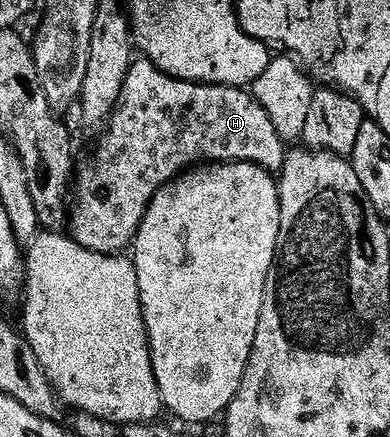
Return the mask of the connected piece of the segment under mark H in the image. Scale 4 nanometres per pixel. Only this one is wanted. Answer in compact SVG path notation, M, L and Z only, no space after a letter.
M147 59L133 60L132 66L128 69L124 90L120 96L120 102L116 105L116 111L112 115L110 124L107 126L108 134L104 137L104 142L100 145L100 150L96 153L96 170L92 177L84 181L84 186L80 189L80 194L76 197L76 209L71 210L70 226L72 225L71 236L84 249L89 249L91 253L106 253L109 255L120 255L125 252L124 248L131 246L136 239L136 233L140 229L142 219L154 199L154 195L163 185L168 185L175 181L177 177L195 170L197 167L203 167L209 163L248 163L258 165L261 169L276 171L282 165L282 142L270 115L265 111L251 92L245 91L240 87L230 85L198 85L195 81L179 81L176 77L171 77L169 73L163 73L157 65L153 65Z

